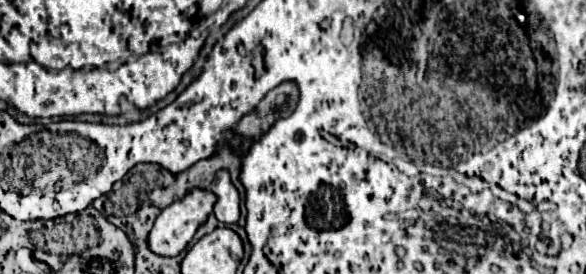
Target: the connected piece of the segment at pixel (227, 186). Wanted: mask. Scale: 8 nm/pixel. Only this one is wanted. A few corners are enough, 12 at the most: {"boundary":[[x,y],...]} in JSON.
{"boundary":[[226,171],[216,173],[212,215],[224,225],[240,217],[240,195]]}

